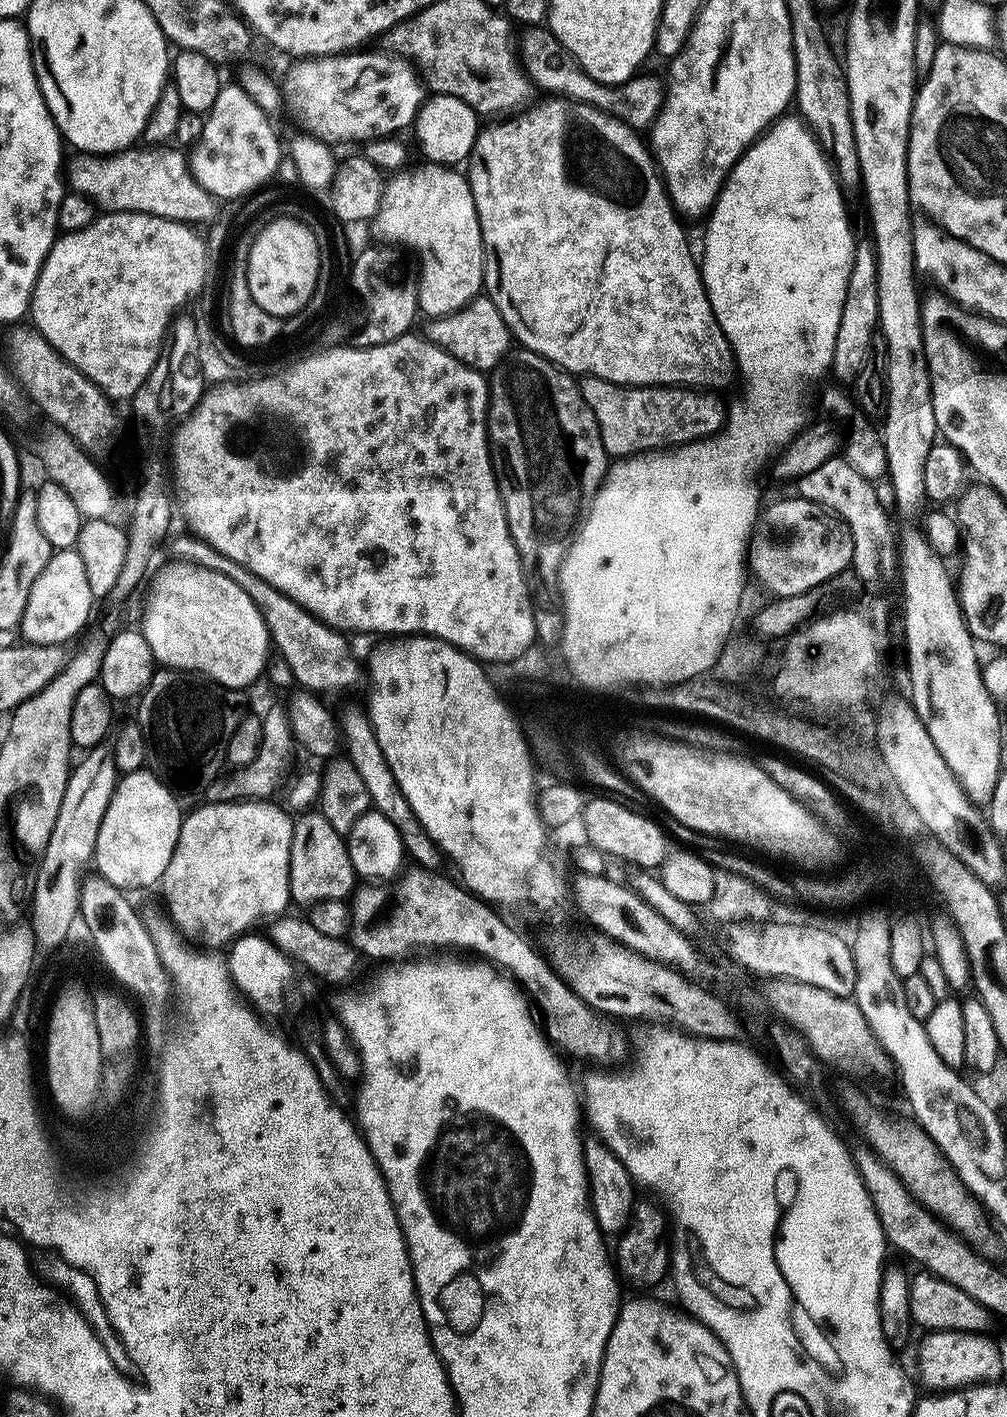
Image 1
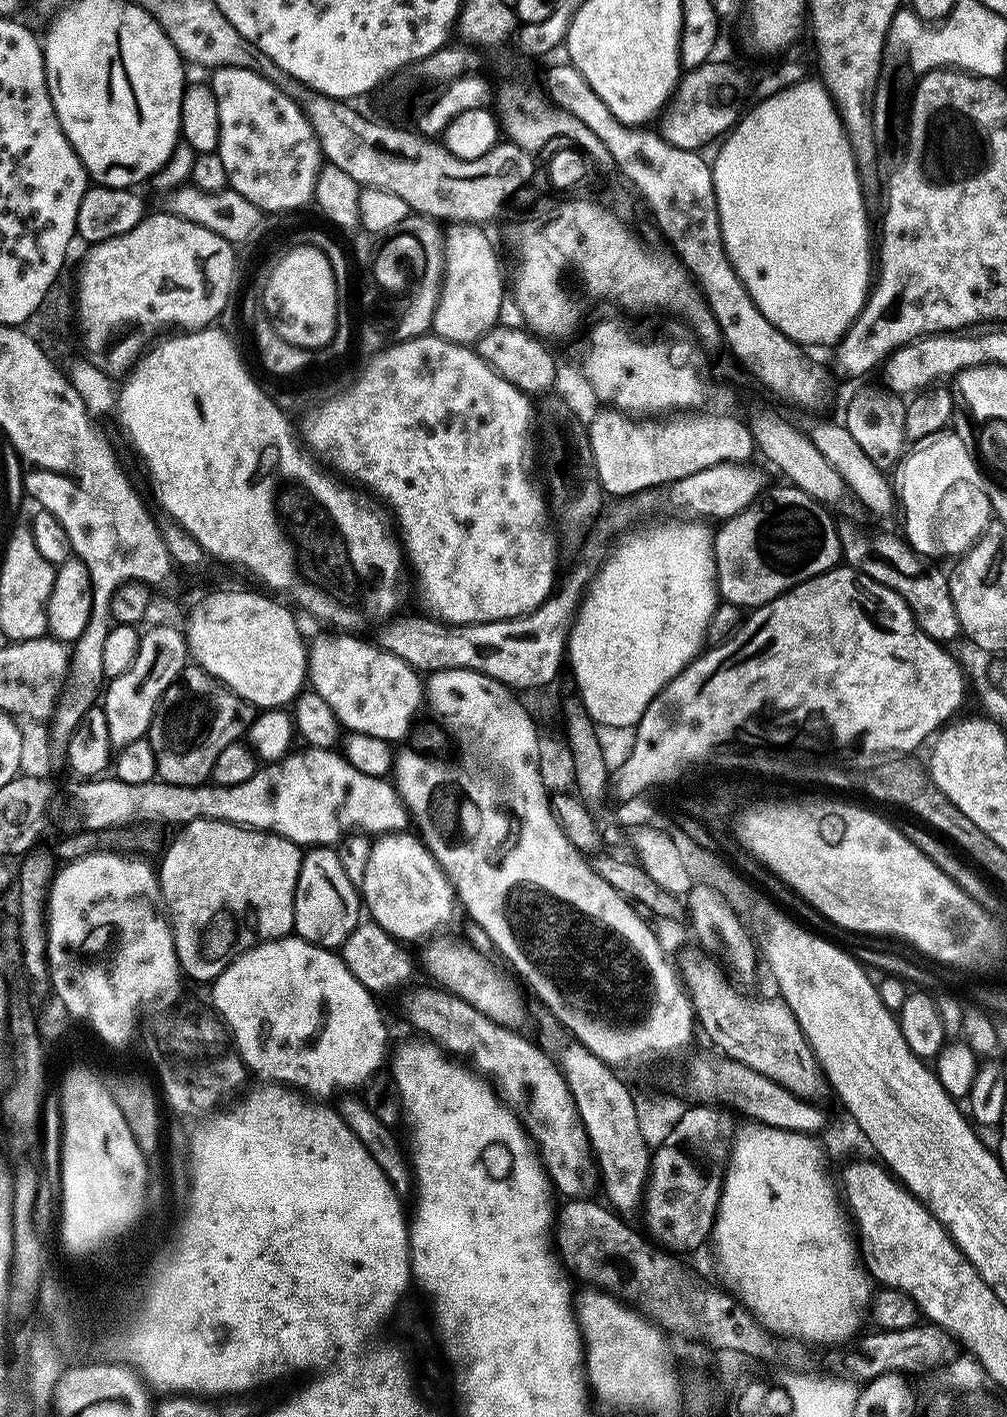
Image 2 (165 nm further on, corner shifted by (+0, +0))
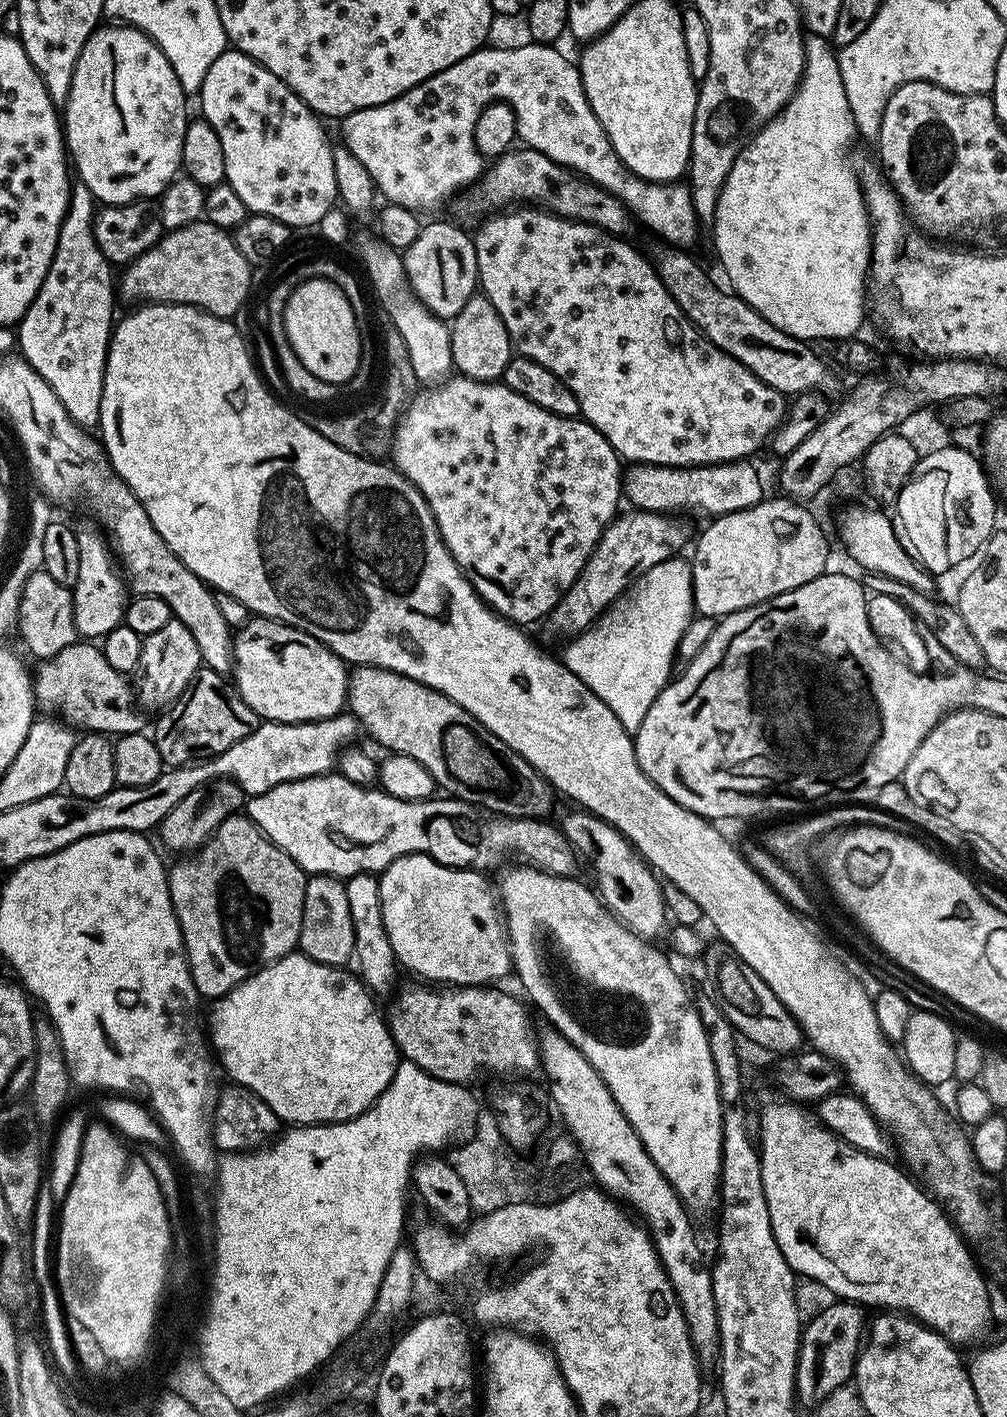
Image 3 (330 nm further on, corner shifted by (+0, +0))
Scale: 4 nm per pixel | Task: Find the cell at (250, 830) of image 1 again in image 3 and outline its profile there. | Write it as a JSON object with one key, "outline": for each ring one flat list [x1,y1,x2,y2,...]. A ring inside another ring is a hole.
{"outline":[[237,814,222,821,212,837,191,858,171,865,168,889,184,939,188,968,201,997,225,996,267,964,297,951,302,930,306,873,277,844,272,844,247,815]]}

